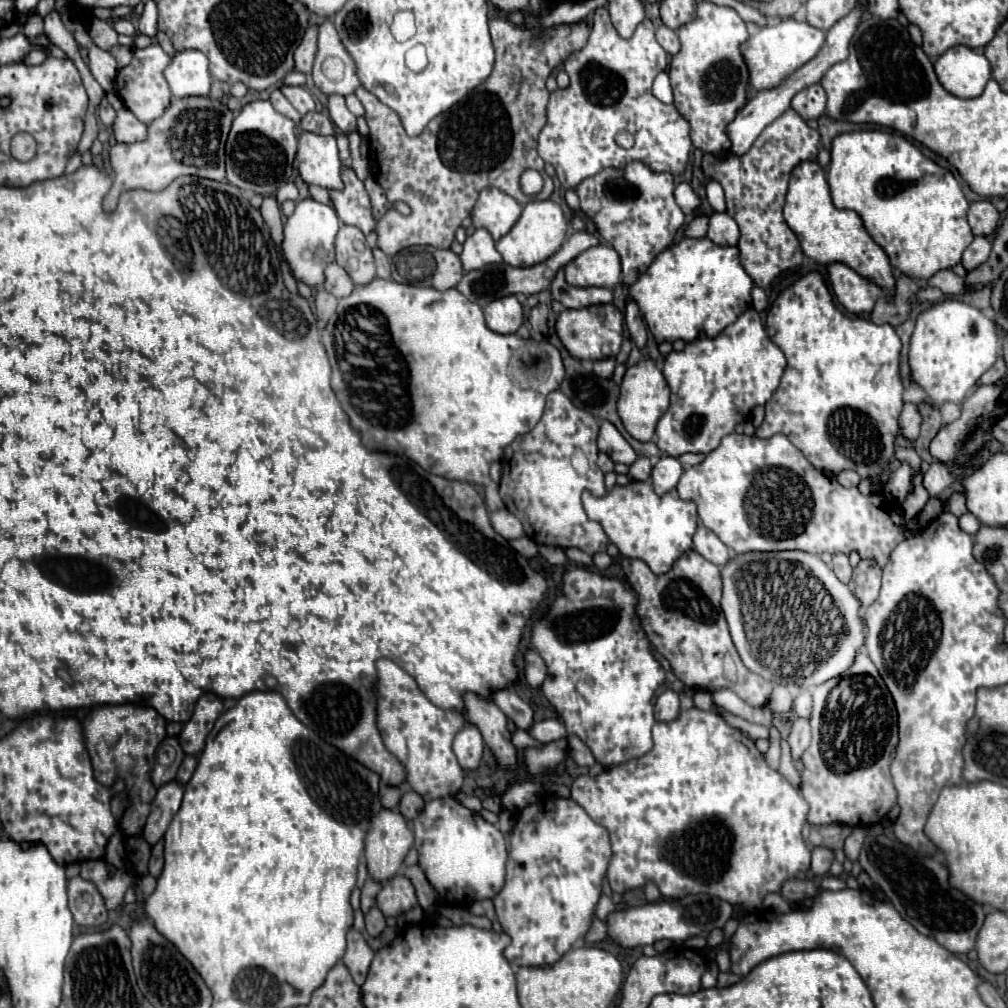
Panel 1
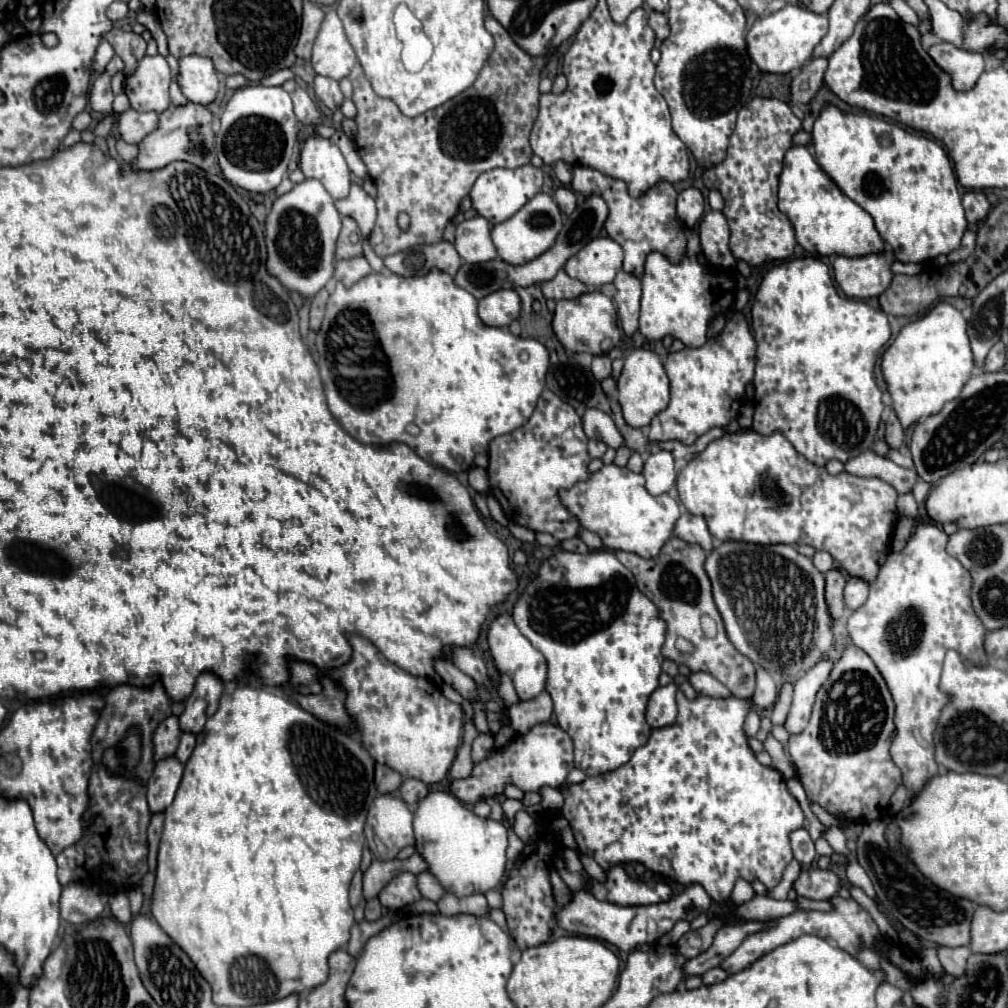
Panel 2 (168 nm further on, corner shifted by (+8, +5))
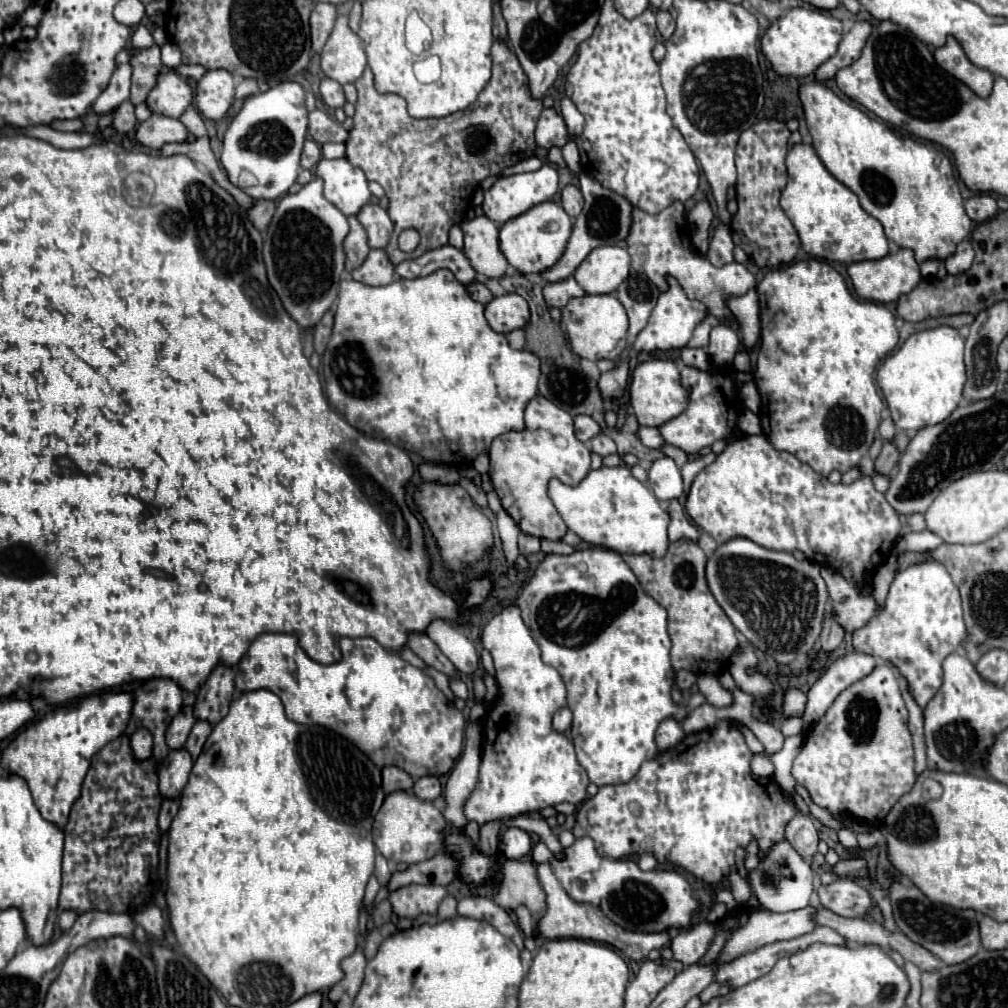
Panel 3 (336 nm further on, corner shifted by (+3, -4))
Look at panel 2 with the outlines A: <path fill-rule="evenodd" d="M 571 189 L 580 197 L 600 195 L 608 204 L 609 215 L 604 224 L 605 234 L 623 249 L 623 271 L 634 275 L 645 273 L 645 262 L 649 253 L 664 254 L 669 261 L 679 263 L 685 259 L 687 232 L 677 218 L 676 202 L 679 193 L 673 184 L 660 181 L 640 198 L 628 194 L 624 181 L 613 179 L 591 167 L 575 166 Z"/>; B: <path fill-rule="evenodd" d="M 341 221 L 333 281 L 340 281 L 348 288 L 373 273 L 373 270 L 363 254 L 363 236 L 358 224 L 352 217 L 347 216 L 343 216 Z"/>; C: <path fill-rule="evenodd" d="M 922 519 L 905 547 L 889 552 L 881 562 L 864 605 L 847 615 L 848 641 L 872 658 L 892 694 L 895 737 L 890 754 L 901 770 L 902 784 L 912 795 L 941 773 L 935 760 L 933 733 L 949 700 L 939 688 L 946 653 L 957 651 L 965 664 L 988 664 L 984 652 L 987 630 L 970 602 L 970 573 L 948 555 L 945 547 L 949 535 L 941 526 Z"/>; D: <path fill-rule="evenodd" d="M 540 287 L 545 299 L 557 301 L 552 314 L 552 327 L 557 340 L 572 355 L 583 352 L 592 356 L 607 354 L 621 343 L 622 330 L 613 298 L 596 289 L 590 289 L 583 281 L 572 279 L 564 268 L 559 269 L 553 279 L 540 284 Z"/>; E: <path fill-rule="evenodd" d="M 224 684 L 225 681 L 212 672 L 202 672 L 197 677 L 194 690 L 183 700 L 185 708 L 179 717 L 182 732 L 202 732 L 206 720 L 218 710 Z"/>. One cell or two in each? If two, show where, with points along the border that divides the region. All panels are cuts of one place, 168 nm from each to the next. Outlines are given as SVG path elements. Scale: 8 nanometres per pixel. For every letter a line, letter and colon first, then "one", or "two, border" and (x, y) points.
A: one
B: two, border (363, 254), (349, 258), (336, 260)
C: one
D: two, border (589, 288), (586, 292), (582, 292), (574, 298), (557, 301)
E: one

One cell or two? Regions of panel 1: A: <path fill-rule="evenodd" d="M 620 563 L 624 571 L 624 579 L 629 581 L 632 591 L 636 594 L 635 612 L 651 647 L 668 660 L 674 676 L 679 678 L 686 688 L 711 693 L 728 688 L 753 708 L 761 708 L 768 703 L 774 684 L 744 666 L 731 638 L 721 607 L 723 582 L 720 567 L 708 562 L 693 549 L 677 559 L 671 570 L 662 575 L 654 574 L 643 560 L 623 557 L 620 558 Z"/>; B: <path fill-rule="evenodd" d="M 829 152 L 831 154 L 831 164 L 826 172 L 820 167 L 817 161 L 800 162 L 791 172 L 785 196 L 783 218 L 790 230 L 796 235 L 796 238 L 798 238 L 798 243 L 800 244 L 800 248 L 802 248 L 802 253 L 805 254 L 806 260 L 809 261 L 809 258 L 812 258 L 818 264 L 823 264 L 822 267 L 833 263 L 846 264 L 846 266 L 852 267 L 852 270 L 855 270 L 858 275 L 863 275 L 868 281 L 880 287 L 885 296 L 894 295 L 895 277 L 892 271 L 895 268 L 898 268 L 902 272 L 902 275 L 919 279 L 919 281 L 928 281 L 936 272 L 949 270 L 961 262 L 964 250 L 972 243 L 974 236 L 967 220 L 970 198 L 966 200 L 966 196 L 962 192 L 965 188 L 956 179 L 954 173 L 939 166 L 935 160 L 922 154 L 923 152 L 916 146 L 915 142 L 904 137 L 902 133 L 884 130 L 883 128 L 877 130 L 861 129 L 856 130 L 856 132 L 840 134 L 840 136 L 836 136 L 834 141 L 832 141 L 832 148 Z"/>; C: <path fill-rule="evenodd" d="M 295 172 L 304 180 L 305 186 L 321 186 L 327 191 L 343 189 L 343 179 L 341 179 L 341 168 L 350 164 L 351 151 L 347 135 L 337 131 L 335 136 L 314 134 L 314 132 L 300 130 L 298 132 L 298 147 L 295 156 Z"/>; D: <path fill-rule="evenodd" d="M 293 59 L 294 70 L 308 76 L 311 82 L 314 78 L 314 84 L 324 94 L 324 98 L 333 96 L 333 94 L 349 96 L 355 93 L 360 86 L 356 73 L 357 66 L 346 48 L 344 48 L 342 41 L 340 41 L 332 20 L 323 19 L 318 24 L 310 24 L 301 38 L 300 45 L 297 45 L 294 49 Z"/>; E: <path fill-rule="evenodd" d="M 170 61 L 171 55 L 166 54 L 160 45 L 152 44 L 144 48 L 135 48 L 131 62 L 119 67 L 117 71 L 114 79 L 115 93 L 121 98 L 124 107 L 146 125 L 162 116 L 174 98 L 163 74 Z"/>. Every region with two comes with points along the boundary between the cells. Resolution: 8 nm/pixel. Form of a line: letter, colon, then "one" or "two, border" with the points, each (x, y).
A: one
B: two, border (826, 172), (833, 205), (851, 209), (859, 216), (863, 227), (887, 256), (893, 268)
C: two, border (336, 136), (338, 157), (343, 164)
D: two, border (317, 24), (316, 51), (309, 77)
E: one

